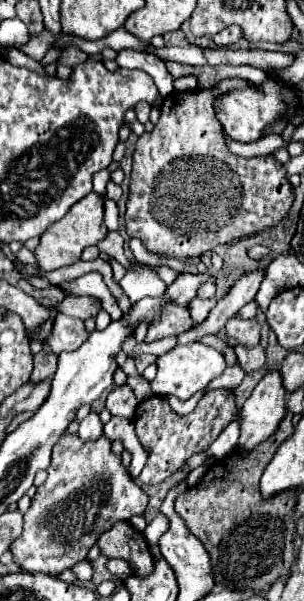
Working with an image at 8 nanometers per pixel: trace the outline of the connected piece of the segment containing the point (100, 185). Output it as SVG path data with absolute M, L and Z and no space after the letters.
M107 169L99 171L99 173L93 177L93 191L99 193L99 195L103 195L103 193L105 193L105 185L107 185L109 179L111 179L111 173L109 173Z

